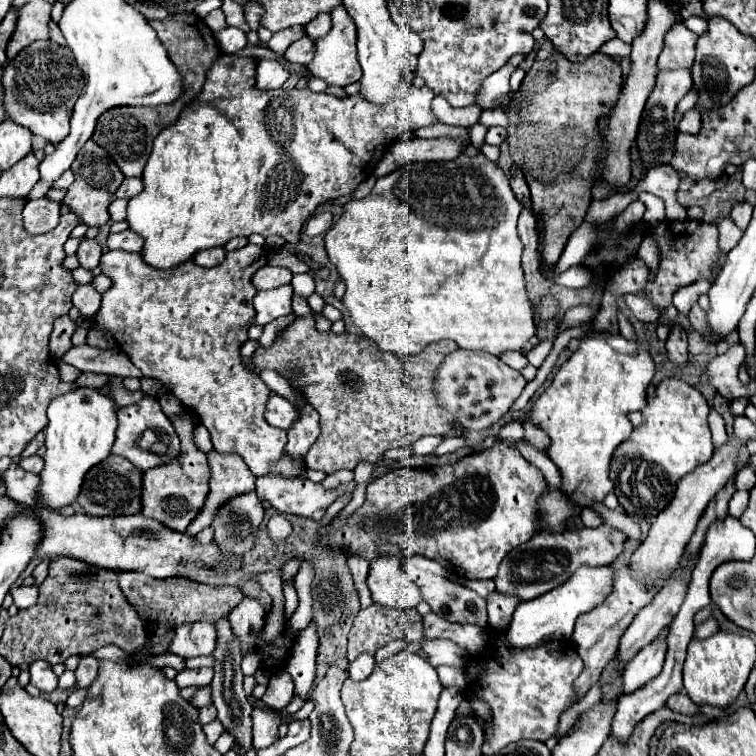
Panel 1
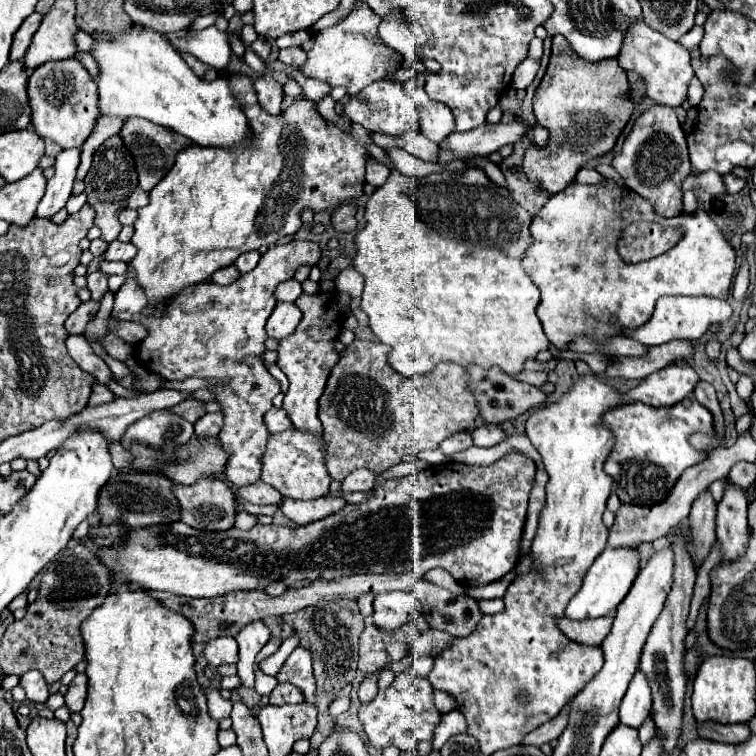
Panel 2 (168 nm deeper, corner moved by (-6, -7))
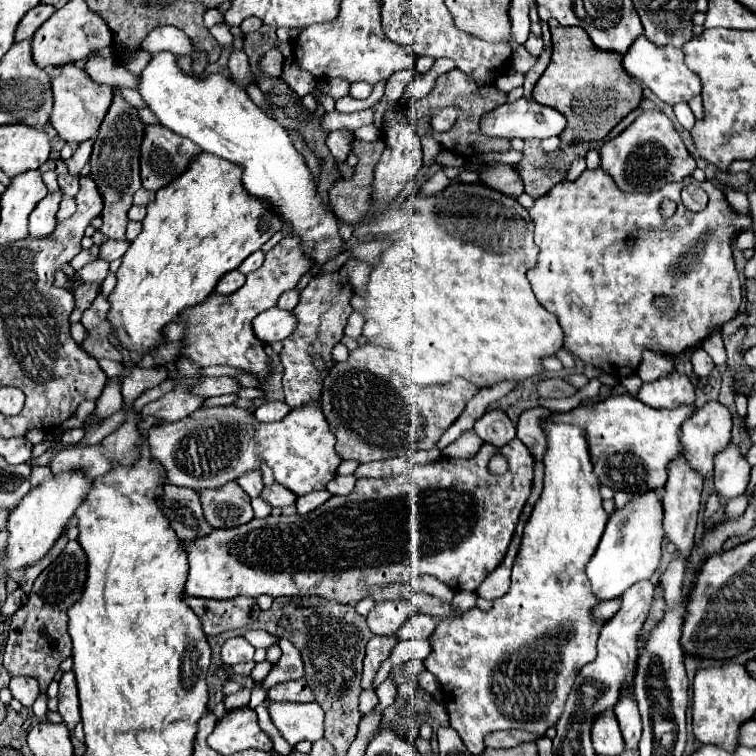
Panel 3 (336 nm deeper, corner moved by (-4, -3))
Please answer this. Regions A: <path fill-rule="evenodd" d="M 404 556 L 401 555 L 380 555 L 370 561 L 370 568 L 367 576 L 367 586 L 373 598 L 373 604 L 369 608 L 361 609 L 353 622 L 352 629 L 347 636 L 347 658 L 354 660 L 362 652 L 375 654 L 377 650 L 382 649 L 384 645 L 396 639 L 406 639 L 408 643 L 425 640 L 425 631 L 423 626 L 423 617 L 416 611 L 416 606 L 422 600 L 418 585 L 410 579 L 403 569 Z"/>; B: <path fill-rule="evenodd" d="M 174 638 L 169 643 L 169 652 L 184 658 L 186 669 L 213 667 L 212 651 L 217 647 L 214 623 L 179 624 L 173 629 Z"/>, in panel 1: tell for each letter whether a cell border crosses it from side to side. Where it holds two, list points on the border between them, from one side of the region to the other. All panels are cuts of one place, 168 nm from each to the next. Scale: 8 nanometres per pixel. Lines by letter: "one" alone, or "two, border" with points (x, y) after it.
A: two, border (373, 603), (377, 602), (386, 607), (396, 607), (403, 610), (414, 608)
B: two, border (211, 655), (201, 654), (191, 658), (184, 658)

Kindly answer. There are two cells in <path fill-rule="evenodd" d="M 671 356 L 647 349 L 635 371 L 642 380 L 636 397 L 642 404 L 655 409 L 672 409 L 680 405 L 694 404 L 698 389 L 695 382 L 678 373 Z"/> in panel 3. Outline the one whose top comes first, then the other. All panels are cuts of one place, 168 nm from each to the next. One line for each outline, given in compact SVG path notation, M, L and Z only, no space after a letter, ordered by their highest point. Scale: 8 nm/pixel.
M647 349L635 373L642 382L650 382L659 379L659 376L667 375L667 372L675 369L674 365L671 356Z
M676 369L659 376L659 379L644 382L636 397L642 404L655 409L672 409L680 405L694 404L698 389L695 382Z

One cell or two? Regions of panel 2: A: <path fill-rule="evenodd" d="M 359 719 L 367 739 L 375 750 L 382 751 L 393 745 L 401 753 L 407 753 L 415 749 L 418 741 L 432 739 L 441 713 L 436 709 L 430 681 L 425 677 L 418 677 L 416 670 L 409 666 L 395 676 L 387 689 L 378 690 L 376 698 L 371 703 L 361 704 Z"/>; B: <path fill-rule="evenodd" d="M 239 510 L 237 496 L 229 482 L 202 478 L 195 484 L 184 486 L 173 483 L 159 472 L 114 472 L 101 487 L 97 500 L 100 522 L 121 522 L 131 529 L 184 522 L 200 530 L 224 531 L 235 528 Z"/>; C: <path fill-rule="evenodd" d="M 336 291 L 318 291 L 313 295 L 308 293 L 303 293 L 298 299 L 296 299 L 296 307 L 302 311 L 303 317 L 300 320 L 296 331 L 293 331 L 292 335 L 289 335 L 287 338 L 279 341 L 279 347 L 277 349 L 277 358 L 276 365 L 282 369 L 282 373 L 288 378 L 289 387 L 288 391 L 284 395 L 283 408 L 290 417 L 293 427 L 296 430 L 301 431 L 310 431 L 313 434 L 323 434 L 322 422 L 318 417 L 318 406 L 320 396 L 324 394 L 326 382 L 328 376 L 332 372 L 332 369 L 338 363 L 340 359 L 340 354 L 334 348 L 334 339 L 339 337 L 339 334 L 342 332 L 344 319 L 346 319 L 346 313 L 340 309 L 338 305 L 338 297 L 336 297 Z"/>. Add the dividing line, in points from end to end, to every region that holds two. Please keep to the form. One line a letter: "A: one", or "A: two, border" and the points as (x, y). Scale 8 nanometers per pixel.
A: one
B: two, border (173, 483), (172, 491), (179, 504), (180, 521)
C: one

